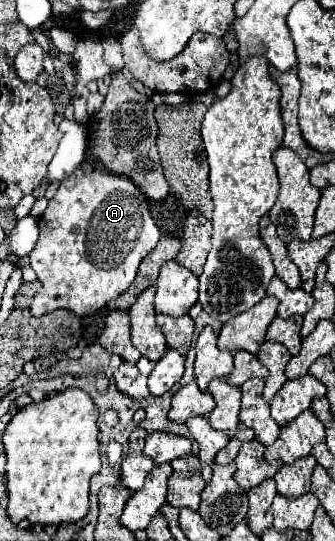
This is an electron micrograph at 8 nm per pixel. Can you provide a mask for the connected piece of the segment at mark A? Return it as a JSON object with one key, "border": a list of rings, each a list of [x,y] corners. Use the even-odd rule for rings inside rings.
{"border":[[[76,169],[66,181],[60,183],[38,225],[40,239],[36,249],[30,253],[30,267],[36,271],[38,281],[42,283],[42,289],[30,307],[34,317],[42,317],[54,309],[68,309],[78,317],[94,315],[100,307],[122,295],[132,285],[140,261],[160,241],[160,229],[150,217],[144,193],[126,177],[106,171],[84,173],[82,169]]]}

